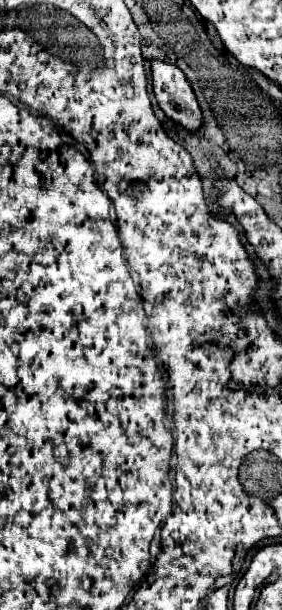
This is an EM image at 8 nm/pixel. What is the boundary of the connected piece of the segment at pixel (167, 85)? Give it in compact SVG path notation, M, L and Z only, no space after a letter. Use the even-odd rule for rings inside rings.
M151 60L153 94L167 118L179 122L187 130L201 126L201 108L185 74L169 62Z

